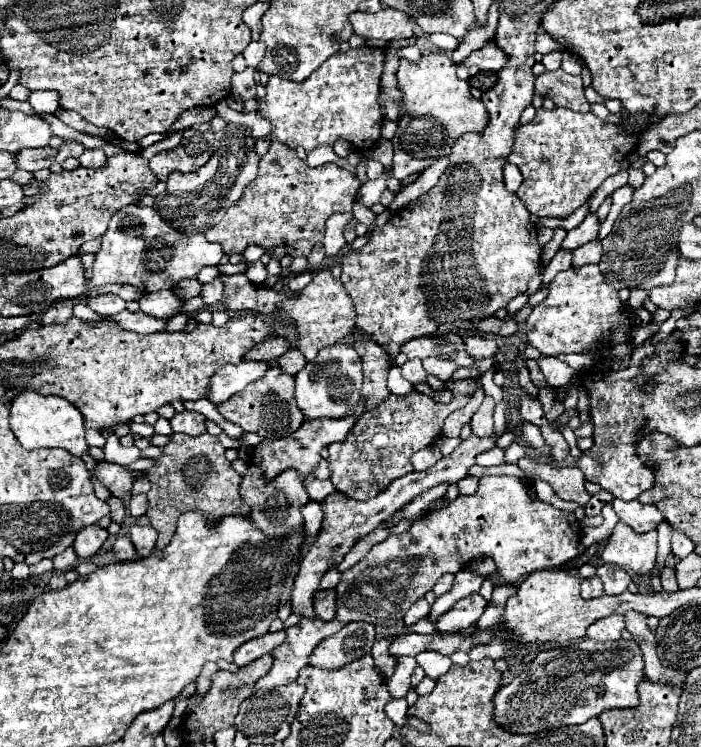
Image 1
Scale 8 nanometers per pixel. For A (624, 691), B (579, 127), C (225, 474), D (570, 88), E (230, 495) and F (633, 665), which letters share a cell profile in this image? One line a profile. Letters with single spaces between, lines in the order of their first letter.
A F
B
C E
D

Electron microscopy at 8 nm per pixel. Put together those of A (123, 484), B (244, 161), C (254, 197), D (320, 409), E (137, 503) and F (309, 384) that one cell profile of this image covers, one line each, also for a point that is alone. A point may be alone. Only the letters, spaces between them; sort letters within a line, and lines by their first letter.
A
B
C
D F
E

